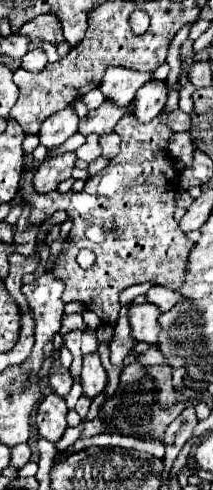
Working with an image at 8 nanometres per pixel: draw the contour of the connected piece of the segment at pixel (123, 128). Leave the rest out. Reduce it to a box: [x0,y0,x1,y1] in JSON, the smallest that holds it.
[20,112,194,326]

